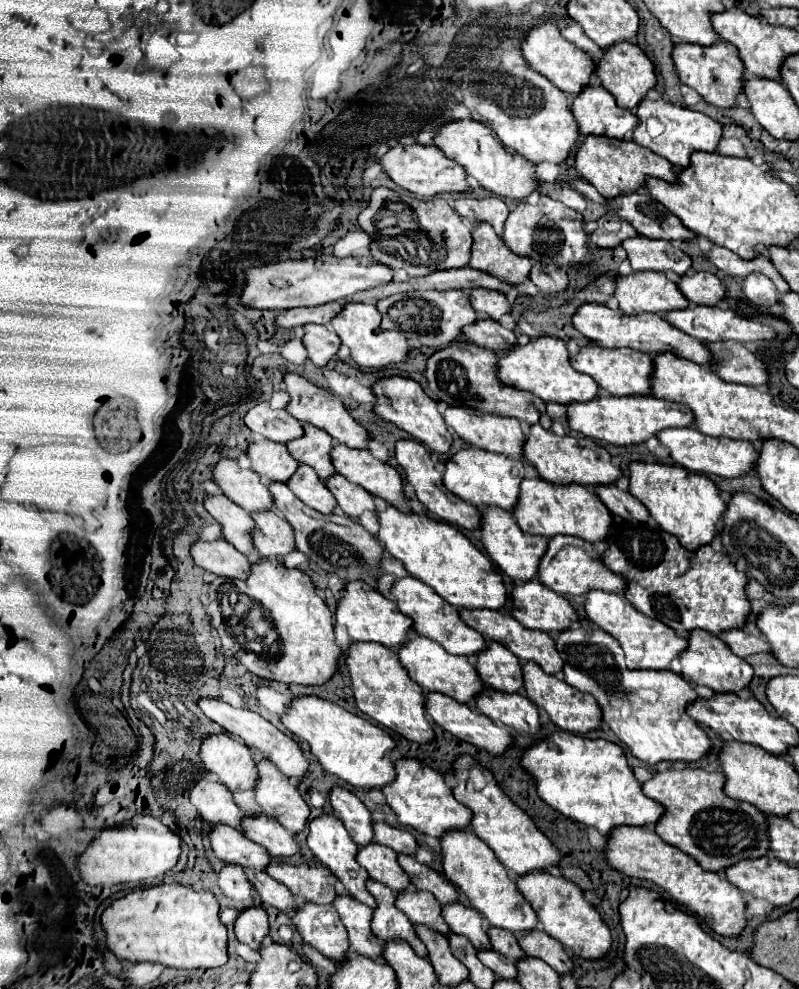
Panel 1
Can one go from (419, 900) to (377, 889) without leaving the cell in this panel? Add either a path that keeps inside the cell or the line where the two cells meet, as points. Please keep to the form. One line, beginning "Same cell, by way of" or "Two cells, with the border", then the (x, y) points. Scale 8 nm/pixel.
Two cells, with the border (397, 894), (396, 907), (400, 909), (401, 912), (404, 912), (408, 916), (408, 919), (412, 922), (412, 925), (415, 926)

